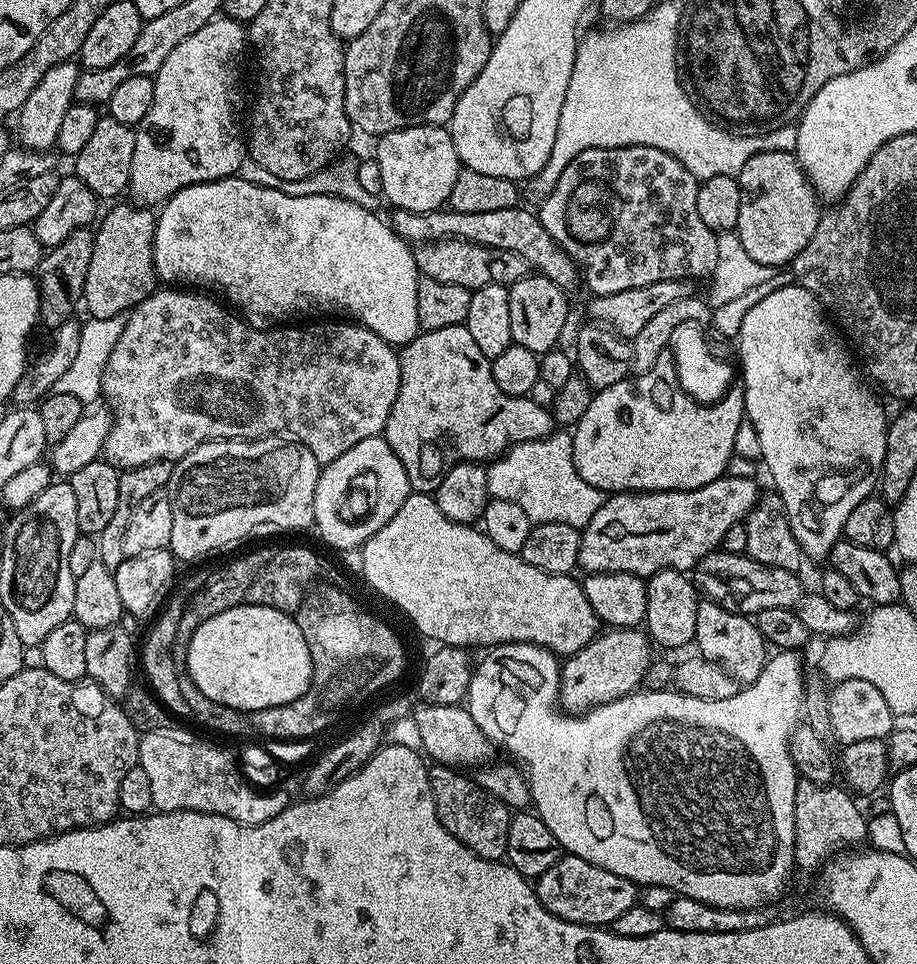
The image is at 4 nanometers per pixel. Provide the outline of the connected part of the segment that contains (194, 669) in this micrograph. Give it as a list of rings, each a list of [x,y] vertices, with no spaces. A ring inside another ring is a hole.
[[[240,603],[207,618],[189,640],[186,673],[206,696],[214,702],[251,714],[264,707],[282,706],[308,694],[312,685],[310,649],[295,615],[260,604]]]

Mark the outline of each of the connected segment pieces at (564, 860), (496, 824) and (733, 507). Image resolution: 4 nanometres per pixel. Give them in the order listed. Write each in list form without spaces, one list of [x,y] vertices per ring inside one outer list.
[[[561,855],[560,860],[546,874],[535,877],[534,887],[538,902],[558,918],[575,924],[610,926],[614,918],[626,914],[640,898],[640,888],[622,874],[610,874],[602,866],[594,866],[577,856]]]
[[[433,763],[428,770],[430,790],[434,794],[434,806],[438,810],[438,818],[458,842],[462,842],[478,858],[503,861],[506,857],[506,838],[510,835],[510,822],[513,809],[507,808],[501,800],[494,798],[482,786],[476,784],[471,775],[463,771],[449,768],[447,764]]]
[[[725,474],[706,486],[685,492],[617,492],[609,495],[598,514],[594,514],[594,518],[590,518],[581,531],[579,567],[585,568],[583,571],[588,574],[621,572],[645,578],[667,568],[687,573],[695,569],[702,558],[720,548],[730,526],[747,520],[758,499],[756,482],[751,476]]]

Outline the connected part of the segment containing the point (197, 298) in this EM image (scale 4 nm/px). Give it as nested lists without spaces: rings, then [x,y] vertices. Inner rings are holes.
[[[176,286],[161,287],[127,313],[121,337],[118,338],[106,362],[105,372],[101,378],[101,393],[104,400],[108,399],[116,407],[116,412],[111,413],[112,429],[104,443],[103,455],[108,463],[123,470],[146,466],[146,462],[181,460],[183,456],[190,454],[190,450],[211,440],[261,440],[263,436],[287,434],[291,439],[305,444],[310,454],[314,454],[314,458],[323,466],[329,464],[334,458],[346,454],[350,446],[358,446],[362,438],[381,435],[390,418],[394,398],[398,398],[400,389],[400,358],[397,349],[387,344],[382,338],[378,338],[378,334],[374,334],[369,328],[363,328],[361,324],[355,322],[324,323],[328,324],[308,324],[305,328],[292,328],[296,326],[256,328],[211,295],[201,294],[196,290],[181,290]]]

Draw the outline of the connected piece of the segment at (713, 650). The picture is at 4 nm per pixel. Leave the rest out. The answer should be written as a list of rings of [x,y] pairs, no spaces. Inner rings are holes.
[[[707,598],[701,599],[698,606],[698,626],[694,644],[695,647],[700,647],[697,648],[699,655],[723,666],[741,685],[751,684],[758,678],[758,674],[762,674],[764,663],[770,655],[770,646],[749,617],[726,610],[715,600]]]

